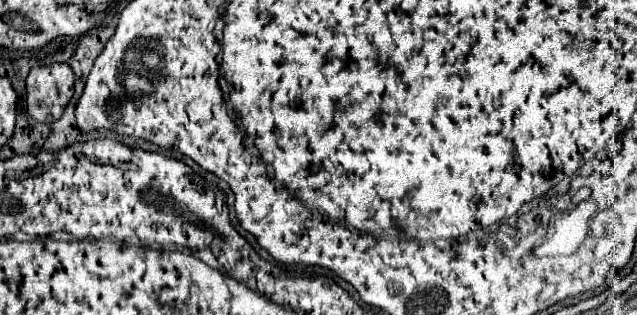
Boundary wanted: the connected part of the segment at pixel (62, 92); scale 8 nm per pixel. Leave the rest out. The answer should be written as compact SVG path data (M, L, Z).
M49 64L31 68L27 76L27 112L37 122L61 118L73 96L73 70L69 64Z

